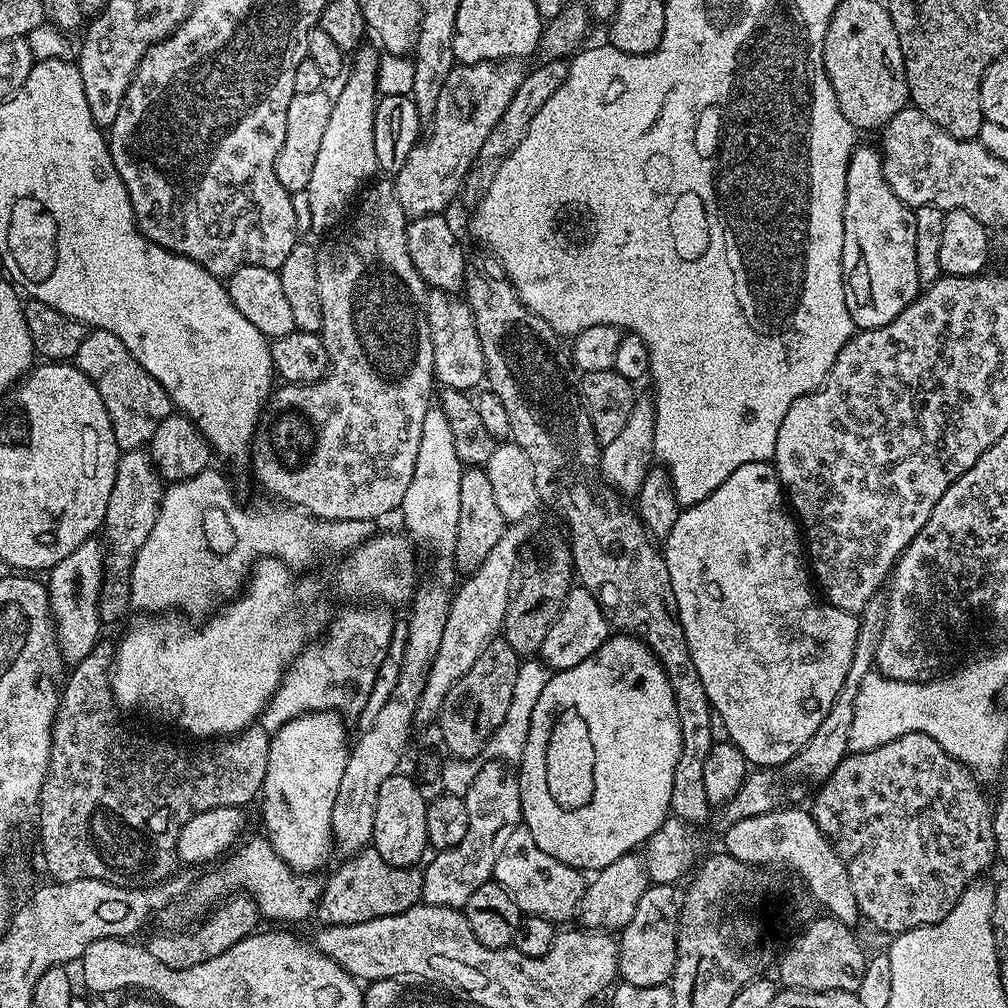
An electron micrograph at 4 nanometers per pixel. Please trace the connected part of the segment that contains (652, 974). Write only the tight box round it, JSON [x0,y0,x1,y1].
[618,883,682,986]

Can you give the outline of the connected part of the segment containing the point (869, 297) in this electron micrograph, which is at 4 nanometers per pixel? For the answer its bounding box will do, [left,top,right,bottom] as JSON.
[842,146,922,329]

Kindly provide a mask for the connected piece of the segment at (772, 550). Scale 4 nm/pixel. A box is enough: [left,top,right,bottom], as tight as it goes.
[662,460,860,770]

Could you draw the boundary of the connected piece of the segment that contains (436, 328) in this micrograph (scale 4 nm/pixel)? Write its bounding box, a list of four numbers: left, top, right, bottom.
[424,288,485,390]

